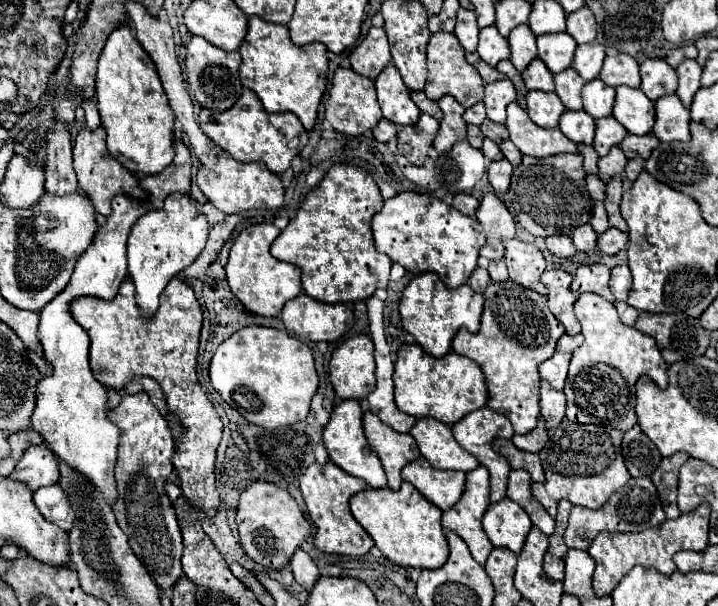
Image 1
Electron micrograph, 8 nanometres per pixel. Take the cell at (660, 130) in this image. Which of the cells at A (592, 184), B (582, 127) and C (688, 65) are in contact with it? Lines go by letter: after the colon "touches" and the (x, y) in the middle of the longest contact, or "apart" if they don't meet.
A: apart
B: apart
C: touches (681, 101)

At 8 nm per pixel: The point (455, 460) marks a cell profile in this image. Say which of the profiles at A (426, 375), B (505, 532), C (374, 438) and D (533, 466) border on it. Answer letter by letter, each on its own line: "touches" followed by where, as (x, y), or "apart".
A: touches (436, 419)
B: apart
C: touches (416, 443)
D: apart

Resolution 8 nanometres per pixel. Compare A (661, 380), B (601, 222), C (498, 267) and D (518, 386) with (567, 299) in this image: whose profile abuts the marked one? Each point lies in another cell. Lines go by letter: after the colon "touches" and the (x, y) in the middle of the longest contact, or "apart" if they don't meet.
A: touches (575, 315)
B: apart
C: apart
D: touches (553, 314)

